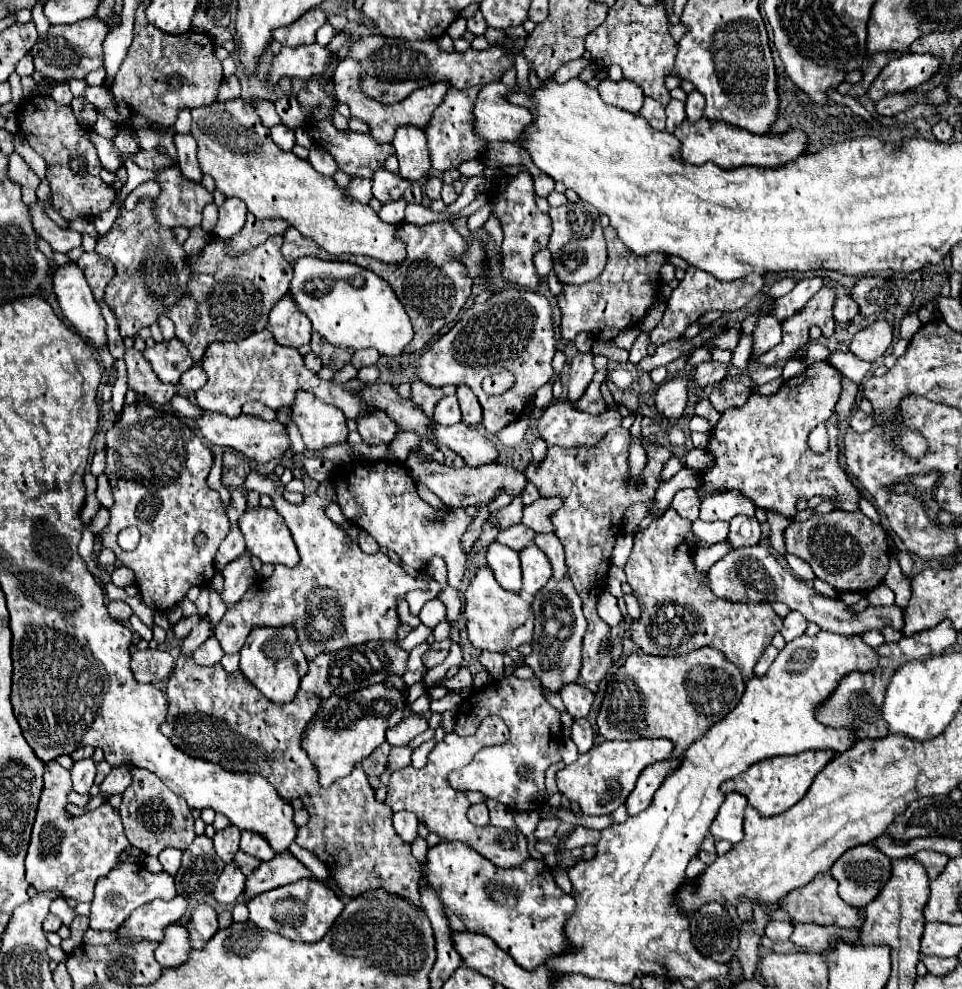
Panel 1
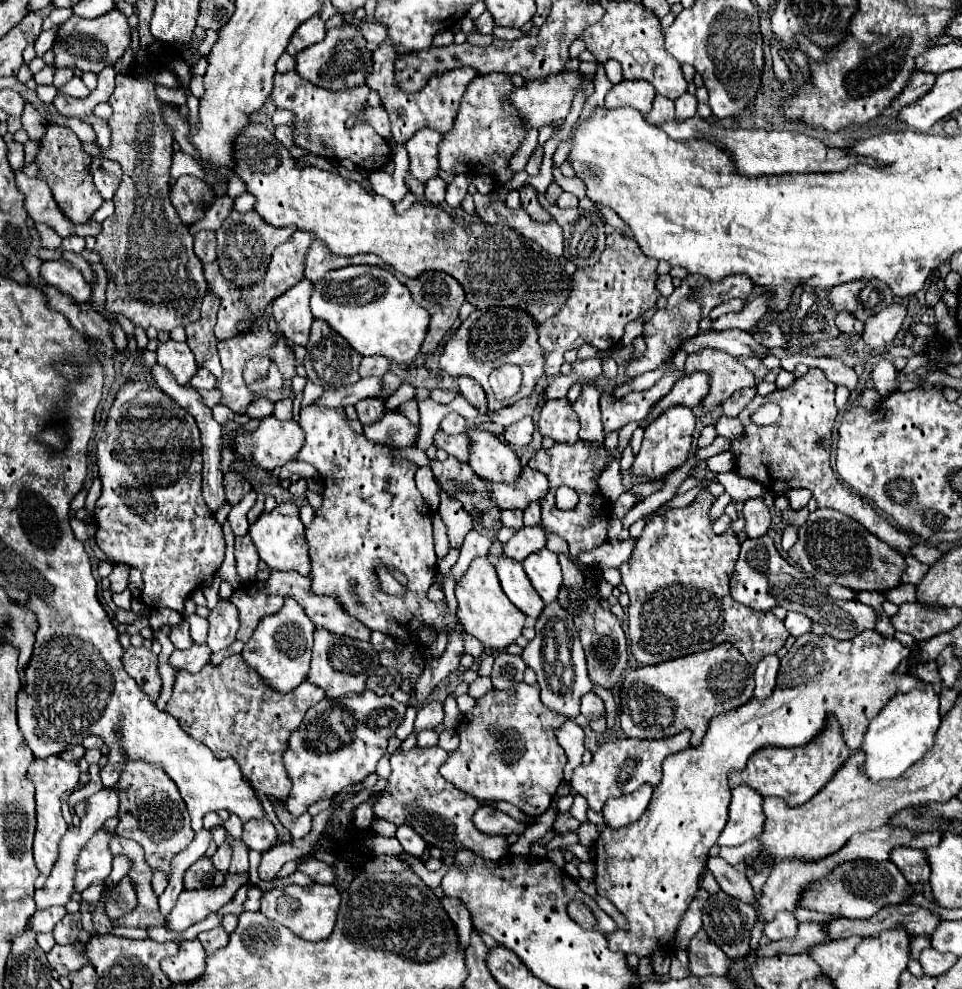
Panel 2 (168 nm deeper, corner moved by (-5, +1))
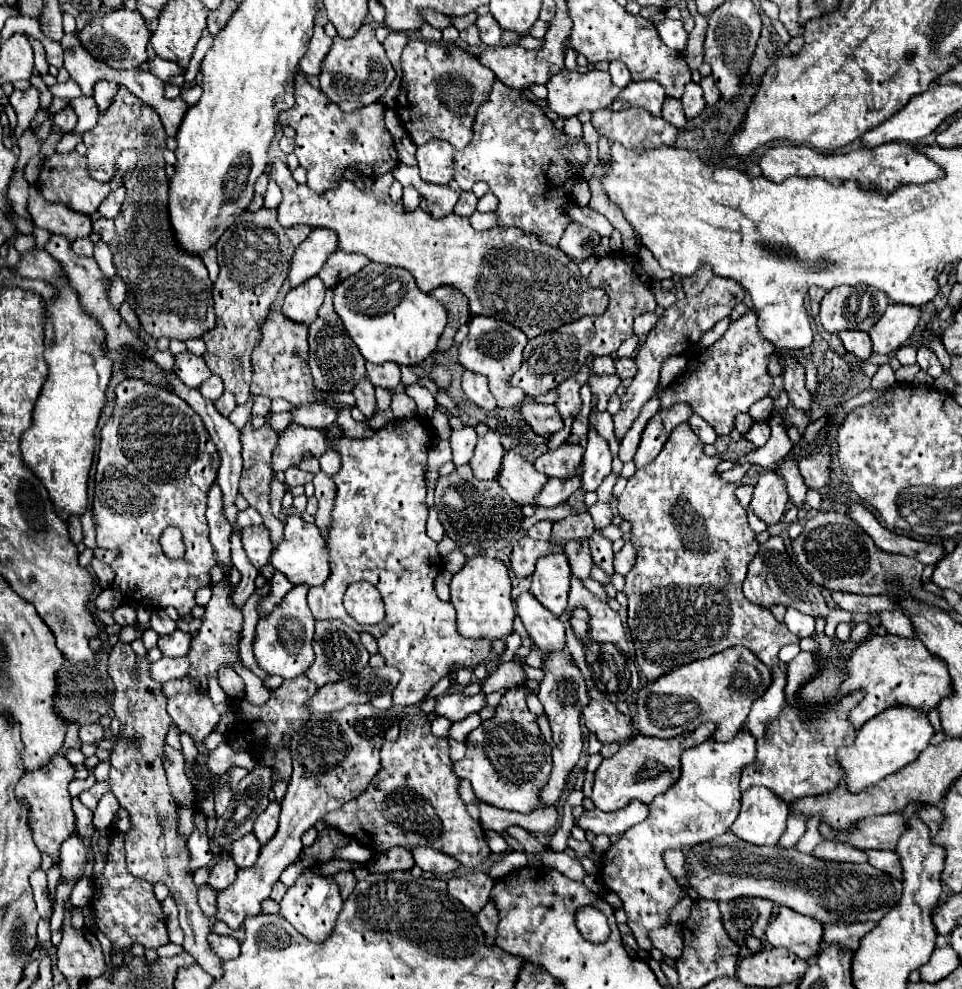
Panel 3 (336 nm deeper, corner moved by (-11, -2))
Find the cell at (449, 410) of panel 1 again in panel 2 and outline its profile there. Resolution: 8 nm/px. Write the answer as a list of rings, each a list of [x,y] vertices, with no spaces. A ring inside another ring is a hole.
[[[450,413],[450,415],[446,415],[446,417],[442,419],[440,429],[446,431],[448,435],[460,435],[460,433],[466,431],[466,421],[464,421],[464,417],[458,415],[458,413]]]

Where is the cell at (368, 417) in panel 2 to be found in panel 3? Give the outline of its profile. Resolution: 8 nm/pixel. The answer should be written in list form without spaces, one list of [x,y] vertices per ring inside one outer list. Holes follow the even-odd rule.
[[[362,380],[360,384],[356,384],[356,388],[352,390],[354,398],[356,398],[356,408],[370,418],[376,412],[376,398],[374,398],[374,386],[368,380]]]

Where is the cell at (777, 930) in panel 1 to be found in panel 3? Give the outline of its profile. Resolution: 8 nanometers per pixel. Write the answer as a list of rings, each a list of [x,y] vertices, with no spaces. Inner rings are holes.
[[[780,906],[778,916],[774,916],[766,928],[766,940],[772,946],[782,946],[800,958],[810,958],[822,936],[822,924],[810,916],[798,914],[792,908]]]

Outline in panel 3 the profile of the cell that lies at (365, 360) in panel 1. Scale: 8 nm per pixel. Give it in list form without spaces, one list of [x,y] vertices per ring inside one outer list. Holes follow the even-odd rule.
[[[382,362],[382,364],[366,364],[368,370],[368,378],[374,386],[382,386],[382,388],[396,388],[400,384],[400,366],[394,362]]]

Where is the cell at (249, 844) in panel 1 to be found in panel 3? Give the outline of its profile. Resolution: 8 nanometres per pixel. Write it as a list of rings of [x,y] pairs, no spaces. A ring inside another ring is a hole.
[[[270,802],[268,808],[254,822],[254,834],[256,834],[260,844],[266,844],[276,834],[278,820],[280,820],[280,804],[278,802]]]

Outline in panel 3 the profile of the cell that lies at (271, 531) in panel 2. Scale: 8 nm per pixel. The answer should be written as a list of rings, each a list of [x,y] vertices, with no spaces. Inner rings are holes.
[[[292,514],[284,522],[284,538],[278,542],[272,550],[270,564],[288,576],[294,584],[306,584],[306,586],[320,586],[328,578],[328,558],[324,556],[324,540],[320,536],[320,530],[316,524],[304,522],[300,516]]]

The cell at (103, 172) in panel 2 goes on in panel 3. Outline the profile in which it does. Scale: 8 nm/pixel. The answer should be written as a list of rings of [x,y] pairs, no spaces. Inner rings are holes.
[[[124,188],[114,190],[114,192],[100,204],[100,208],[98,208],[100,216],[102,216],[102,218],[114,218],[114,216],[120,212],[120,206],[122,206],[124,196],[126,196],[126,190],[124,190]]]

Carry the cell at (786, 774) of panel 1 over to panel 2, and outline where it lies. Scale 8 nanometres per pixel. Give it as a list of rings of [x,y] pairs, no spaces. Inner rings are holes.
[[[828,715],[828,719],[830,721],[822,729],[822,733],[814,737],[810,745],[804,745],[798,749],[762,747],[760,751],[756,751],[750,757],[744,771],[732,771],[728,775],[730,787],[748,785],[756,789],[762,797],[782,797],[792,807],[802,805],[808,799],[812,799],[834,777],[836,769],[840,769],[846,763],[846,759],[852,755],[852,751],[844,743],[840,725],[834,721],[834,715]]]

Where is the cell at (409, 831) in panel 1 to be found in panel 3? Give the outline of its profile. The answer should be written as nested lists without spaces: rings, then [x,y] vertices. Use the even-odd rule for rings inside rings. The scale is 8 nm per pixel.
[[[412,846],[412,856],[416,860],[416,864],[424,870],[424,872],[432,872],[436,876],[450,876],[456,866],[456,860],[452,860],[452,856],[444,856],[444,852],[436,852],[434,848],[426,848],[426,846]]]

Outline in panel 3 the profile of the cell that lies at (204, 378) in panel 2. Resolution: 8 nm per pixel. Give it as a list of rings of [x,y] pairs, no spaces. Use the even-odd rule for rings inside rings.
[[[210,376],[202,386],[200,386],[200,394],[204,396],[204,398],[208,398],[208,400],[218,400],[220,398],[220,394],[224,392],[224,388],[222,388],[222,378],[220,376]]]

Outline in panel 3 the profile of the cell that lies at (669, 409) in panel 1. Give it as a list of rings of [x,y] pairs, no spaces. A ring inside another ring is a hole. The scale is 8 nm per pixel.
[[[688,422],[678,424],[670,432],[662,452],[628,478],[618,498],[618,512],[632,524],[632,544],[638,550],[636,566],[626,574],[624,586],[624,594],[628,596],[628,626],[632,630],[636,662],[650,682],[688,662],[722,652],[728,646],[744,646],[772,668],[778,666],[782,646],[800,642],[770,610],[748,602],[742,594],[746,566],[758,552],[758,542],[748,526],[746,510],[734,494],[738,484],[726,484],[720,476],[714,476],[714,468],[721,461],[720,455],[719,460],[704,456],[702,440],[692,432]]]

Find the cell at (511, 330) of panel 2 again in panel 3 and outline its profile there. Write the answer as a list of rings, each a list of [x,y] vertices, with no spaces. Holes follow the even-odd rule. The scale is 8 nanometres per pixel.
[[[472,316],[470,332],[458,348],[458,362],[466,370],[482,374],[490,380],[490,390],[492,390],[494,398],[498,400],[500,408],[518,408],[518,406],[522,406],[526,394],[520,388],[510,388],[508,376],[512,376],[512,372],[516,372],[516,368],[520,368],[522,352],[524,352],[526,344],[528,344],[528,336],[520,328],[516,328],[508,322],[496,320],[496,318]]]

